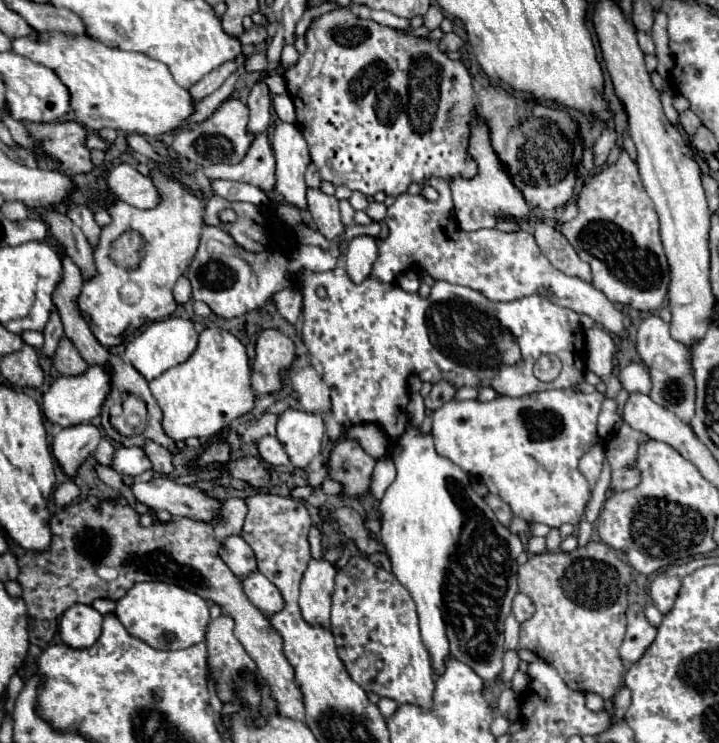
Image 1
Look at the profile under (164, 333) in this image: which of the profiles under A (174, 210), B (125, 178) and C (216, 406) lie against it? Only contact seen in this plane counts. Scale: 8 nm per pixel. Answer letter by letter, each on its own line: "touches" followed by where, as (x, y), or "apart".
A: touches (147, 324)
B: apart
C: touches (178, 363)

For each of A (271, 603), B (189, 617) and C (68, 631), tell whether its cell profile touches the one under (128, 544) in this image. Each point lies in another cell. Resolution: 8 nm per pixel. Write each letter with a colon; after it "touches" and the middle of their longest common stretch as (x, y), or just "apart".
A: touches (249, 601)
B: touches (167, 583)
C: touches (67, 609)

